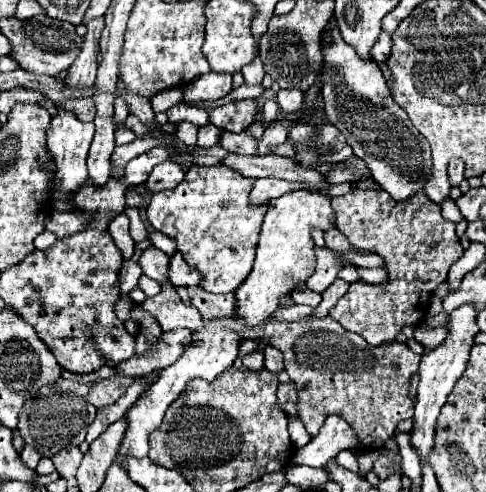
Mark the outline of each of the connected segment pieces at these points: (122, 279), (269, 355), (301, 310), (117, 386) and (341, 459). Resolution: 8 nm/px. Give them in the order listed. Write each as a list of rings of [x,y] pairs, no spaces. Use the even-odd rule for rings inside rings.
[[[125,260],[119,274],[119,287],[124,297],[130,297],[130,291],[138,286],[142,269],[136,262]]]
[[[266,345],[266,347],[262,349],[262,353],[264,353],[264,367],[266,367],[268,371],[272,371],[272,373],[278,373],[278,371],[282,371],[282,369],[284,369],[282,353],[280,353],[276,347],[272,347],[272,345]]]
[[[294,305],[290,308],[277,309],[269,318],[271,320],[292,322],[310,316],[313,308],[307,305]]]
[[[114,377],[114,379],[98,381],[90,389],[88,401],[96,407],[108,407],[108,405],[116,403],[126,393],[126,389],[132,385],[132,381],[134,381],[132,377]]]
[[[342,451],[340,455],[336,455],[336,463],[342,465],[344,469],[350,469],[350,471],[356,471],[356,473],[358,473],[358,461],[356,461],[356,455],[350,453],[350,451]]]

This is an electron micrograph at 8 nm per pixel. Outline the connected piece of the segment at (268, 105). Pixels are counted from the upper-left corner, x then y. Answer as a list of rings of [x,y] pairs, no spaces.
[[[268,99],[268,101],[262,105],[262,109],[260,109],[260,121],[262,121],[264,125],[270,125],[270,123],[278,117],[276,109],[278,109],[278,103],[276,103],[274,99]]]

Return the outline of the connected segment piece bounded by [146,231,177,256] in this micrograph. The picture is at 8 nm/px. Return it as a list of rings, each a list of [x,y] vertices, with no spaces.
[[[159,231],[148,232],[146,239],[150,240],[155,247],[169,256],[172,256],[173,252],[177,249],[176,242]]]

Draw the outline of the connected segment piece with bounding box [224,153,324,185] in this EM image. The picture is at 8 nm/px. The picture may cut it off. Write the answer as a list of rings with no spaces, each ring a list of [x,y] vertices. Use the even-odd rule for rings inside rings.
[[[272,153],[268,155],[254,155],[254,157],[244,157],[244,155],[228,155],[224,159],[224,165],[240,171],[244,177],[276,177],[276,179],[286,179],[286,181],[308,181],[310,185],[320,185],[324,183],[324,177],[318,175],[314,169],[304,169],[298,163],[294,163],[288,157],[276,157]]]

